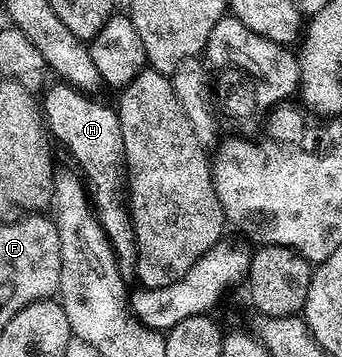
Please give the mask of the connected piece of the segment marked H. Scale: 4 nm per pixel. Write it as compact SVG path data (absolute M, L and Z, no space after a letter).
M57 82L43 96L43 115L49 135L58 145L69 151L69 156L81 167L80 175L91 193L91 204L97 213L97 221L105 231L105 236L113 248L119 266L119 274L126 282L137 280L137 243L133 219L127 207L127 173L125 151L123 150L123 130L119 130L116 107L92 100L80 88L66 82Z

